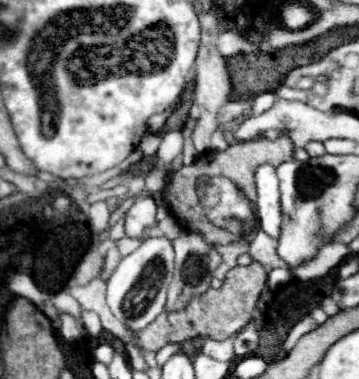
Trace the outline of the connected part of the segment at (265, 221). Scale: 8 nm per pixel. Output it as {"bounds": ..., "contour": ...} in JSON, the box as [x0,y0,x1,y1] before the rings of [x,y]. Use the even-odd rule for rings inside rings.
{"bounds":[256,163,282,237],"contour":[[[262,163],[256,169],[256,207],[258,207],[258,219],[262,229],[278,237],[280,225],[282,225],[282,215],[280,215],[280,191],[278,191],[278,177],[276,169],[270,163]]]}

